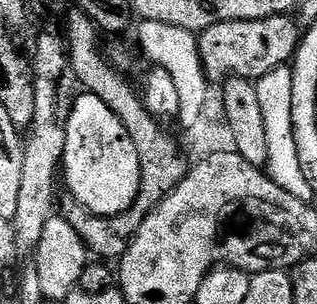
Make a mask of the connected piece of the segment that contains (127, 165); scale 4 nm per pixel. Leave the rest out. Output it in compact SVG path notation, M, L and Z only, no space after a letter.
M83 92L75 99L75 105L71 108L71 114L67 117L67 144L65 152L63 153L63 165L65 169L65 186L71 189L70 196L76 203L79 203L90 212L92 215L102 215L104 218L113 218L125 213L135 202L135 197L139 195L139 185L141 184L141 159L139 159L139 153L137 148L133 144L131 139L131 133L125 128L125 124L115 115L114 110L109 108L109 104L105 104L105 100L101 100L96 94L90 92Z

